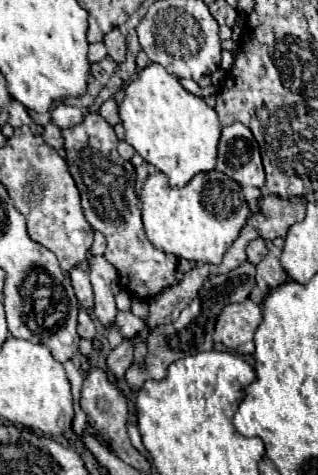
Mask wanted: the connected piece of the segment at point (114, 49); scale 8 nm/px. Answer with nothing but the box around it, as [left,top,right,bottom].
[104,28,126,64]

